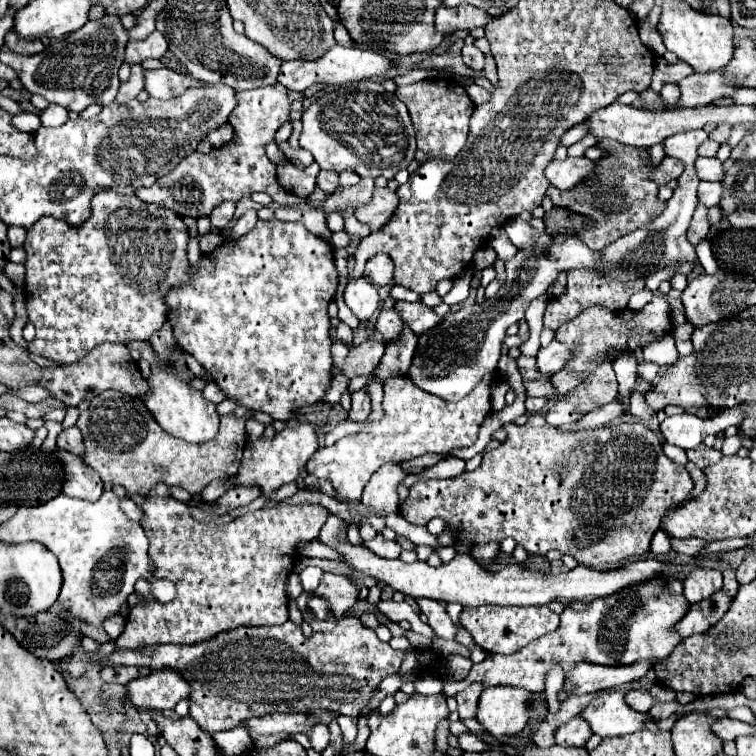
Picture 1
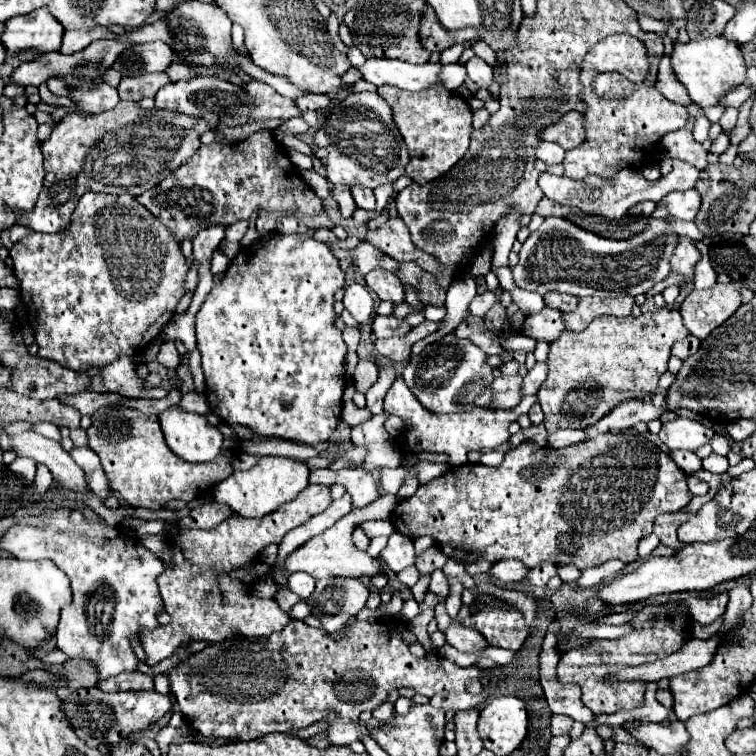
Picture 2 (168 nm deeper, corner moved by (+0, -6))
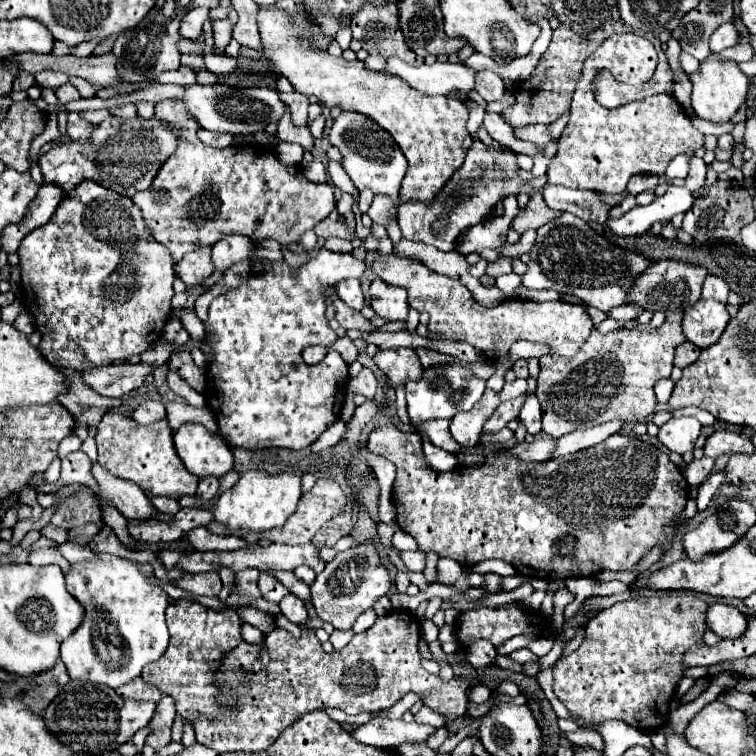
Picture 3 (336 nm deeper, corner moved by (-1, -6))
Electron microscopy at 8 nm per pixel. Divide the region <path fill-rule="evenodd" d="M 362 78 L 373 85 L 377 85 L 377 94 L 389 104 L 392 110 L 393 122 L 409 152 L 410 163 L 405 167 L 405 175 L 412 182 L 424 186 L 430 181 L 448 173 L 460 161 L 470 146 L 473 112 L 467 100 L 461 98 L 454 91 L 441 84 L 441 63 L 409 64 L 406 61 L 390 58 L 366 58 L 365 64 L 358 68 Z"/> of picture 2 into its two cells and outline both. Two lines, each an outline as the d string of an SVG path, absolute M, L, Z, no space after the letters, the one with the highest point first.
M366 58L358 68L362 78L373 85L392 85L401 90L419 92L441 85L441 63L409 64L390 58Z
M442 84L419 92L381 85L377 94L391 107L393 122L405 140L410 157L410 163L405 167L405 175L412 182L424 186L448 173L463 158L469 149L470 137L474 130L473 112L467 100Z

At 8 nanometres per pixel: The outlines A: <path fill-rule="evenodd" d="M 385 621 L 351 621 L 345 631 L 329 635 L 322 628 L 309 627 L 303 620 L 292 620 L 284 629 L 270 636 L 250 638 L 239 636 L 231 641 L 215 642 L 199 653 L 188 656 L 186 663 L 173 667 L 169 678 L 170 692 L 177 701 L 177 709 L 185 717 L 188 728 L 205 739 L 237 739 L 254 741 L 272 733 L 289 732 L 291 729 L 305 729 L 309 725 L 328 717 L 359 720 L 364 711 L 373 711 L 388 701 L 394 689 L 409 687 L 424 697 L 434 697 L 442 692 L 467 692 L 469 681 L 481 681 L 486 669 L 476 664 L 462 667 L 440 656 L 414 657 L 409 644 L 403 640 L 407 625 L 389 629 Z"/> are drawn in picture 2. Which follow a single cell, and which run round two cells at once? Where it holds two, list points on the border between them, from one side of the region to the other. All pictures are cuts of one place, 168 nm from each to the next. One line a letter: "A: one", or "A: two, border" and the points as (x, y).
A: one

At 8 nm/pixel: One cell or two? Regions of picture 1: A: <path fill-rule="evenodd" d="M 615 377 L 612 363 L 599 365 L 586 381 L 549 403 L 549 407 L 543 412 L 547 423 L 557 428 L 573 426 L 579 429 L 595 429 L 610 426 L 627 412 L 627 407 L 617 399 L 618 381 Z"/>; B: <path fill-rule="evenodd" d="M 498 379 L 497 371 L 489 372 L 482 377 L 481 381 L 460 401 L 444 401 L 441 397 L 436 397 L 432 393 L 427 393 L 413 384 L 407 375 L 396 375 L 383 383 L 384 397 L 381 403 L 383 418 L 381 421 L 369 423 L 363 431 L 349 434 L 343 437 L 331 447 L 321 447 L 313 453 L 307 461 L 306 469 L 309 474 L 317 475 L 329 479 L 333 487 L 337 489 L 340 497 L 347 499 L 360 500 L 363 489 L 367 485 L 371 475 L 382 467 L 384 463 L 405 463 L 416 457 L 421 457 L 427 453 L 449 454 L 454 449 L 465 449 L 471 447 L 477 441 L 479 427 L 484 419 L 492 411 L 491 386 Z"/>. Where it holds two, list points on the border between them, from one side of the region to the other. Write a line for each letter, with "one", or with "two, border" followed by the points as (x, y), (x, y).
A: two, border (616, 398), (593, 408), (571, 425)
B: one

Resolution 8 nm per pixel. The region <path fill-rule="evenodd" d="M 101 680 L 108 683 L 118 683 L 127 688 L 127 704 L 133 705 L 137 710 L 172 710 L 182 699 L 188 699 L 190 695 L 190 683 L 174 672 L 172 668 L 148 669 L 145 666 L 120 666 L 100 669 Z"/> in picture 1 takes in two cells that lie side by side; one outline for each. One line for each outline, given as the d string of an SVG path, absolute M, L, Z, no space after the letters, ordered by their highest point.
M120 666L120 667L107 667L100 669L101 680L108 683L118 683L123 686L128 685L133 679L151 673L152 669L145 666Z
M172 668L152 669L151 673L133 679L126 688L127 704L137 710L172 710L190 695L190 683Z

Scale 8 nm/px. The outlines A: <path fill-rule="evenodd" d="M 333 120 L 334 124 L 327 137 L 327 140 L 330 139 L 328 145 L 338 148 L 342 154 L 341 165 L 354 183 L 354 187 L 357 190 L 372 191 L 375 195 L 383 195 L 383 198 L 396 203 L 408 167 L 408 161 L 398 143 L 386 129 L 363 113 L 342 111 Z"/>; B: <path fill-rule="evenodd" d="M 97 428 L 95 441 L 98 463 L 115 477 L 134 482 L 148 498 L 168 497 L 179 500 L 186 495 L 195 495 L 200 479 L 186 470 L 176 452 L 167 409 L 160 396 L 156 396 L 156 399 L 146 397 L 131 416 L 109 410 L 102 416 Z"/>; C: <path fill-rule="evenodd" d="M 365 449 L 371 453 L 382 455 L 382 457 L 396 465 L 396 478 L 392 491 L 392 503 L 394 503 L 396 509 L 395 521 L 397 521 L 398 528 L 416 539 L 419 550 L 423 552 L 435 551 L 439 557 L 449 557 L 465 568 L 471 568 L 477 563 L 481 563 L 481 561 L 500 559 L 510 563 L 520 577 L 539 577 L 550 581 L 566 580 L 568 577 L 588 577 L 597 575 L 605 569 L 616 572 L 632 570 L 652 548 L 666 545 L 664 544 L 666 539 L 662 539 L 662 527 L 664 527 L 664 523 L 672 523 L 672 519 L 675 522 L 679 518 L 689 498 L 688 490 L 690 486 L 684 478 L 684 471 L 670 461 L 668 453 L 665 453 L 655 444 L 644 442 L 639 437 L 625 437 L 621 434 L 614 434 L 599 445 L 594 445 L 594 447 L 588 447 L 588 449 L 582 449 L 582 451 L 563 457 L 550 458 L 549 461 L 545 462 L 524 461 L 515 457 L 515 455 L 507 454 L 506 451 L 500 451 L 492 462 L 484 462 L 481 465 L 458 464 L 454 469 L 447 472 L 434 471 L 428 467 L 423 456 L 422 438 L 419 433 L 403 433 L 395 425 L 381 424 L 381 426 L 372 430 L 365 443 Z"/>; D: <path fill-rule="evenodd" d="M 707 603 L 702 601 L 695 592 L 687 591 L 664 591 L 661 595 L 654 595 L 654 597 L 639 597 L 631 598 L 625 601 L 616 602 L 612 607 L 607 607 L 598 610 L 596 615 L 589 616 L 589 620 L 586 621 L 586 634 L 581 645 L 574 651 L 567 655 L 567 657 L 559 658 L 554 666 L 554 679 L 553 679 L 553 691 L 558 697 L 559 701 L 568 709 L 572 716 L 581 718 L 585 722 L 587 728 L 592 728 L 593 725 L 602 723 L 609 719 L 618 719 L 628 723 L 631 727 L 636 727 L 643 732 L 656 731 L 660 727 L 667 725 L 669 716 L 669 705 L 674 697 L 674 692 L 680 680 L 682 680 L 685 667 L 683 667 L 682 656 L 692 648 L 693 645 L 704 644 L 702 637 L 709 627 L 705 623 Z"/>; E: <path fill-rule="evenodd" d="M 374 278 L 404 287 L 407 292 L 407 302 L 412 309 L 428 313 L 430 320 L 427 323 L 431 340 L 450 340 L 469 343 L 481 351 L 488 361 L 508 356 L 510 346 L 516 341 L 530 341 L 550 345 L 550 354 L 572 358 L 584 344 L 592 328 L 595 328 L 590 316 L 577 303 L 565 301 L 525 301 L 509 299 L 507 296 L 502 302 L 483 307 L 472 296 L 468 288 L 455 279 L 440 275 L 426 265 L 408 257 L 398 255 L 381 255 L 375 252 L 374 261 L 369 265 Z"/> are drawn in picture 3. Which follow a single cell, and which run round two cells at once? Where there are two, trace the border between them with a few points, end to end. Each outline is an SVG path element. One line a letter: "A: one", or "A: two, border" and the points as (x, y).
A: one
B: two, border (130, 416), (142, 424), (149, 424), (155, 420), (166, 418)
C: one
D: one
E: one

